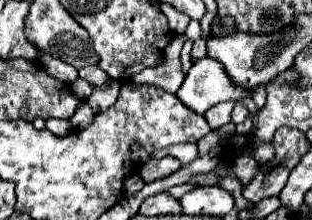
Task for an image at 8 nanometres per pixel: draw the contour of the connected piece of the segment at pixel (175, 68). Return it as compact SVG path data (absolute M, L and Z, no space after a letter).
M185 34L176 35L165 48L164 52L167 52L165 61L155 69L143 69L139 75L133 77L133 83L147 83L147 85L161 87L169 93L175 93L185 79L185 73L181 69L180 53L186 40Z

